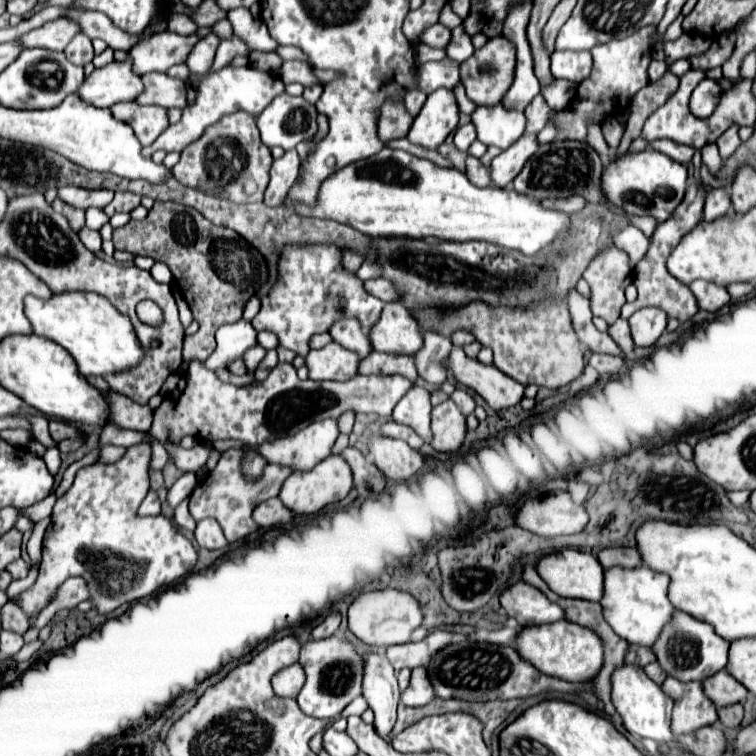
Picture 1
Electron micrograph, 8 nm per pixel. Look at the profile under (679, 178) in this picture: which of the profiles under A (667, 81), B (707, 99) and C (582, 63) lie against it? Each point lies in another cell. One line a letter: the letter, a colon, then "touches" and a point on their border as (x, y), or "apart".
A: touches (620, 157)
B: apart
C: apart

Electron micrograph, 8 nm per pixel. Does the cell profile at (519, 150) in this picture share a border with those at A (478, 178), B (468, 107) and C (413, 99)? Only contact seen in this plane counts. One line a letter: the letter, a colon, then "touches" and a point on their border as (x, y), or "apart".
A: touches (489, 175)
B: apart
C: apart

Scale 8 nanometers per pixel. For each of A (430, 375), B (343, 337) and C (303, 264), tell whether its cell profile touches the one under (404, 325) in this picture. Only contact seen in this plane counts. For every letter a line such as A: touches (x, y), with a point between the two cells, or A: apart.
A: touches (422, 343)
B: touches (369, 340)
C: touches (377, 318)

